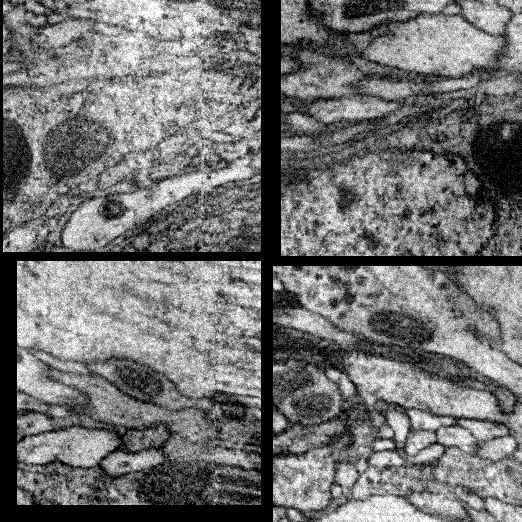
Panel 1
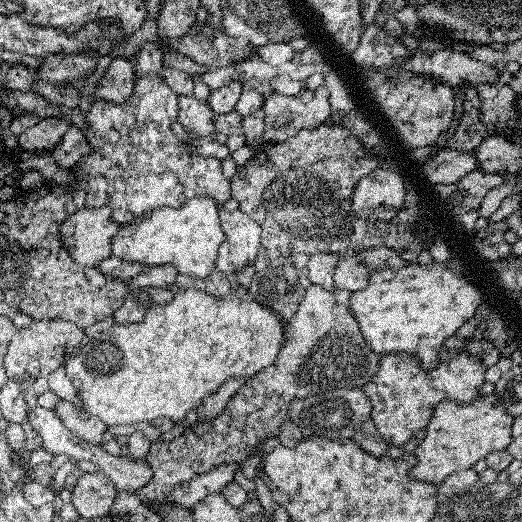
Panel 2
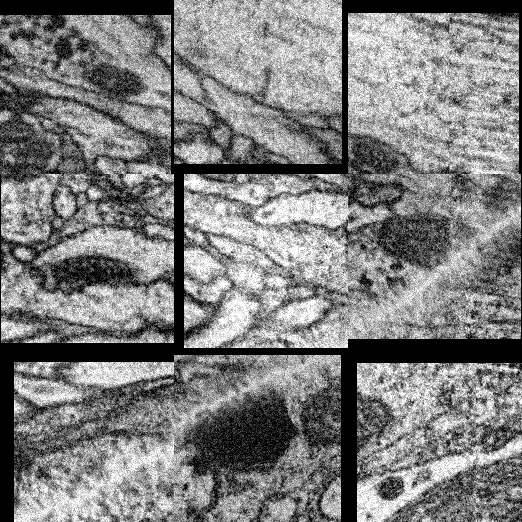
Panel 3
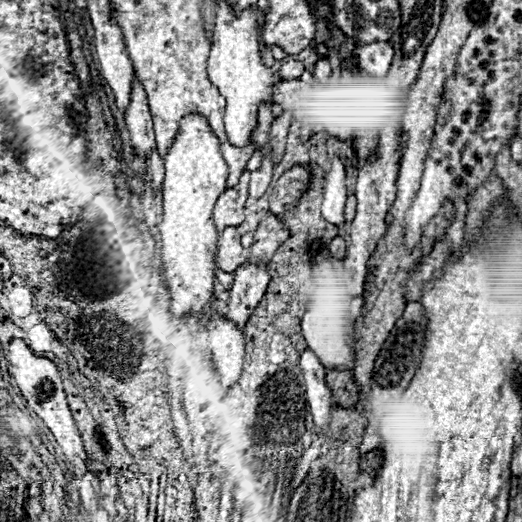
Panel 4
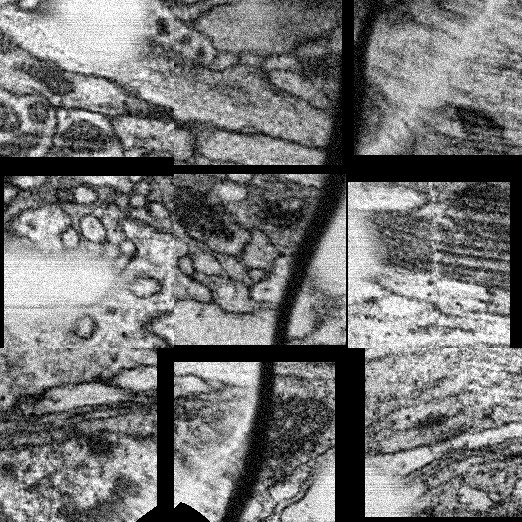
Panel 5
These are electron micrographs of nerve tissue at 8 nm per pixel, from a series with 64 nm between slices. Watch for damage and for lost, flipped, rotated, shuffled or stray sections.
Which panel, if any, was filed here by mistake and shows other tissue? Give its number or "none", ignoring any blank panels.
2

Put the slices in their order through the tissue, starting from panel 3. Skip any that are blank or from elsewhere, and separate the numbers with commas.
3, 1, 4, 5

